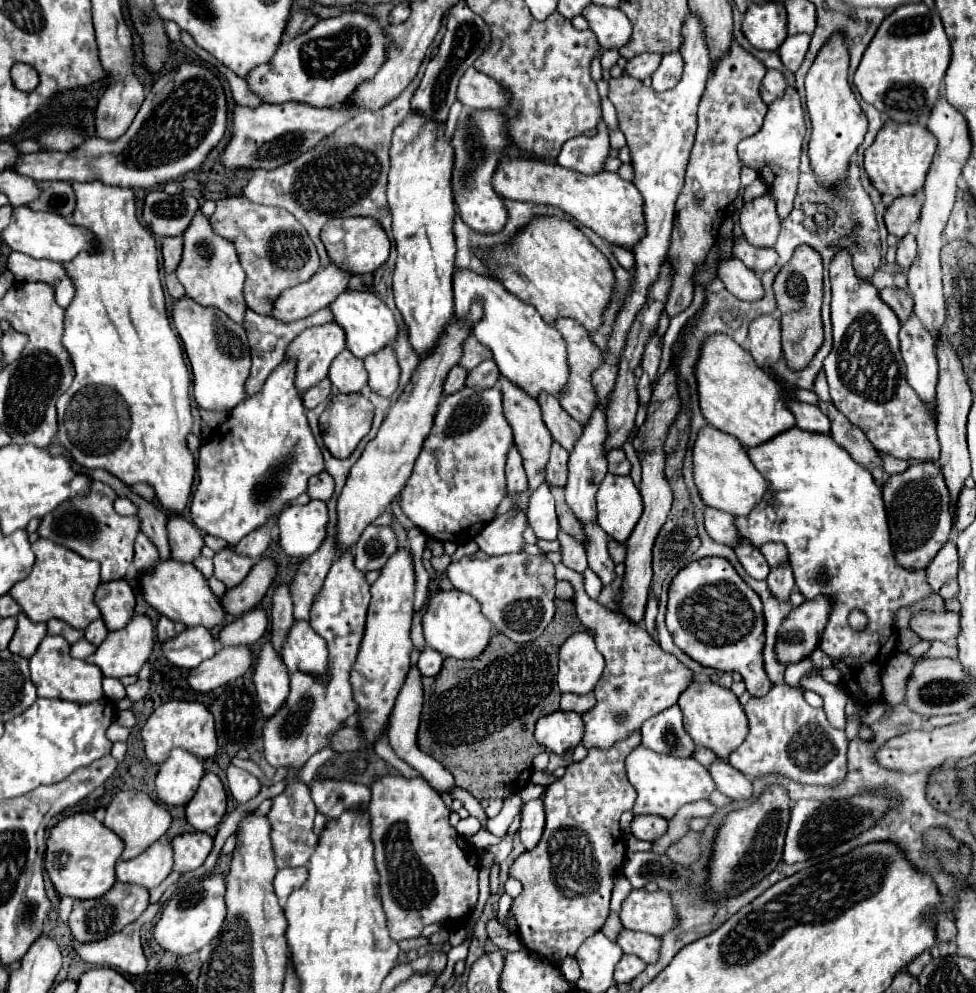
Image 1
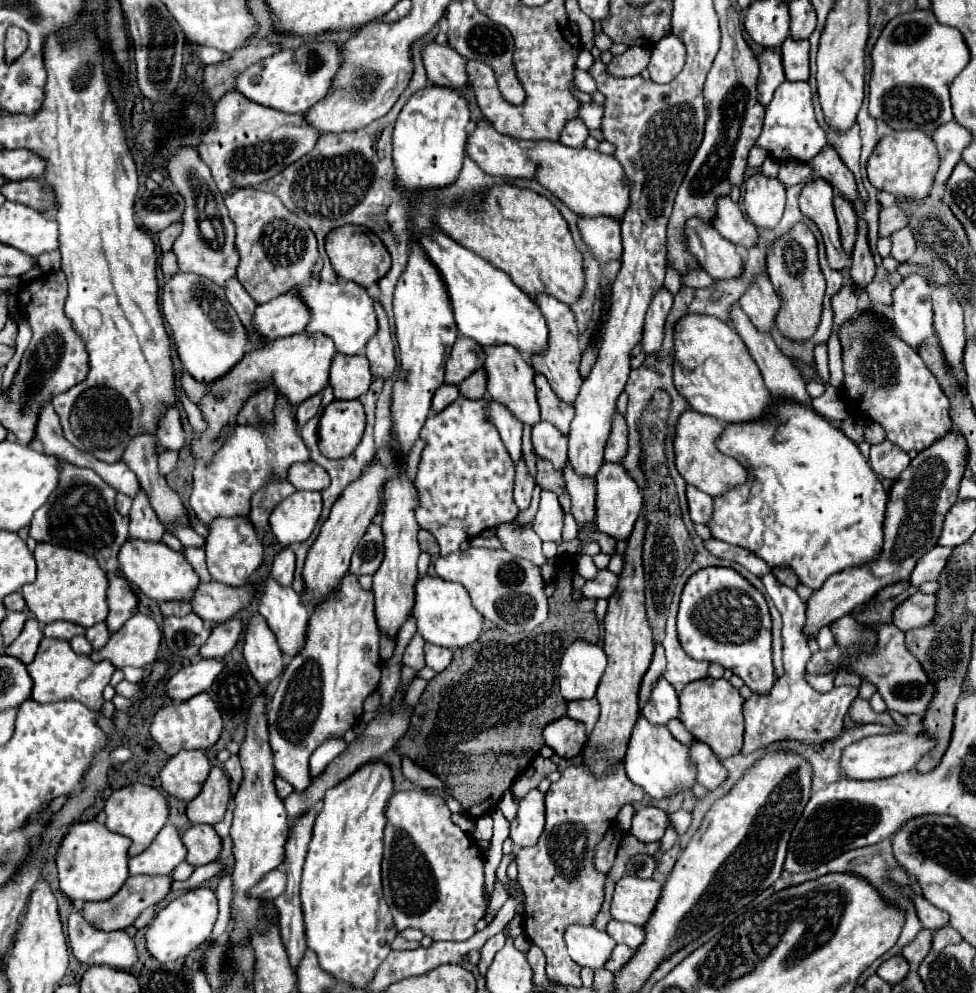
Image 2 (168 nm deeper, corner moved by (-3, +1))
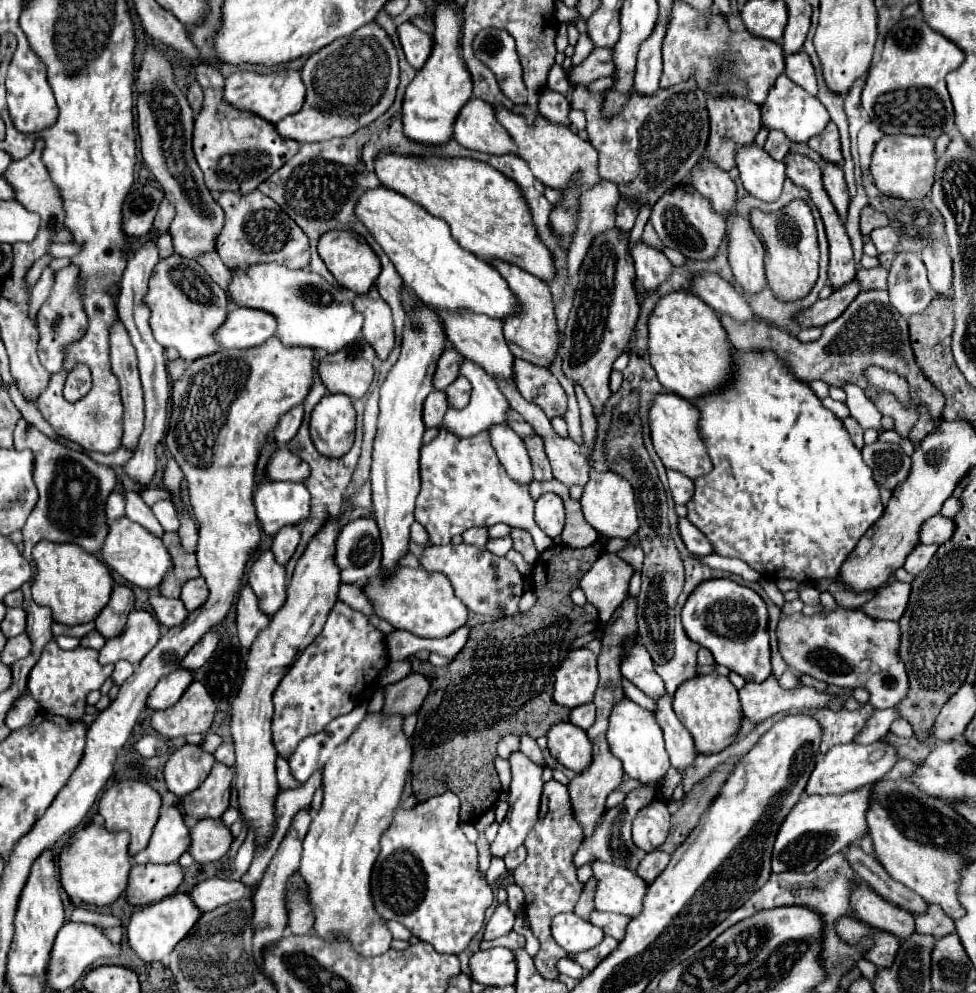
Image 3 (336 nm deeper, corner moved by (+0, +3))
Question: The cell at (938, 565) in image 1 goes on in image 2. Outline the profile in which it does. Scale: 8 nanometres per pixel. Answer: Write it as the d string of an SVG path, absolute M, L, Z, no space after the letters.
M934 546L928 554L924 554L916 562L916 566L914 566L912 574L910 574L910 582L914 586L918 586L918 584L928 582L928 580L938 580L942 568L946 566L946 556L950 556L950 552L952 550L946 548L946 546Z

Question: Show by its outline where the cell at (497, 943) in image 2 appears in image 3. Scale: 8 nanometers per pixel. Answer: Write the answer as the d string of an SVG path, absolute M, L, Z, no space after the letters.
M507 904L497 906L497 910L493 912L493 916L489 918L489 922L485 926L485 940L495 940L495 938L509 934L513 928L513 922L515 922L515 916L507 908Z

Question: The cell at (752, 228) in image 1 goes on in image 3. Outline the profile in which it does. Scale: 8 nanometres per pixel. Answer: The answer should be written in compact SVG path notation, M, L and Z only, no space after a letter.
M751 144L749 148L741 148L737 154L737 170L739 170L739 178L743 182L743 188L747 190L747 194L763 200L763 202L775 202L779 200L779 194L783 190L783 182L787 180L785 176L785 164L773 160L763 148Z

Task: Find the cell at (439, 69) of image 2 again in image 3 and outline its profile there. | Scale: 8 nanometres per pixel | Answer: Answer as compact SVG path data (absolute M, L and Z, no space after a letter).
M405 22L405 24L399 26L399 40L401 40L401 46L403 46L407 62L415 70L423 68L423 64L427 62L427 56L433 50L433 38L429 34L421 32L411 22Z

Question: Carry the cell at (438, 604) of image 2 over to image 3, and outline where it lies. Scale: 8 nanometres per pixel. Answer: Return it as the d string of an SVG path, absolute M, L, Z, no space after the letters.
M399 566L395 574L387 578L377 576L363 588L373 602L377 616L387 620L397 630L407 630L423 638L445 638L467 624L467 608L463 602L459 602L459 598L455 598L453 586L443 574L431 574L423 568L411 570Z

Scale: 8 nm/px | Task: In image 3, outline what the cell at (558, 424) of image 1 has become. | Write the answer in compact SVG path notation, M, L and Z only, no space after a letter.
M519 358L515 360L513 368L517 390L523 394L527 402L537 404L549 420L555 416L565 416L567 396L557 378L549 370L533 366L531 362L523 362Z

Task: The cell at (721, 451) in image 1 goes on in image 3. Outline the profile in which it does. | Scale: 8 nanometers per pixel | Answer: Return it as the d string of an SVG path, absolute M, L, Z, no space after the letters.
M661 394L655 398L653 408L649 412L651 420L651 436L655 444L655 452L663 460L665 468L685 474L687 478L695 480L703 474L711 472L711 458L707 454L707 448L703 444L703 438L699 434L699 408L687 402L685 398L677 398L677 394Z

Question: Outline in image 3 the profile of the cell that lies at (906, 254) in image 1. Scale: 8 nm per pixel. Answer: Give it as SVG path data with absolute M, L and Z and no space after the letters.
M883 226L883 228L875 228L871 232L871 240L875 244L875 248L881 254L893 252L899 246L899 236L895 234L895 230L891 230L891 226Z

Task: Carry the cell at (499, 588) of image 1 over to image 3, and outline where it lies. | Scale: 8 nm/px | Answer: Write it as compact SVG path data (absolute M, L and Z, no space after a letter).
M429 544L421 556L421 566L429 572L445 574L453 588L455 596L475 614L485 616L515 616L519 614L519 600L523 596L523 576L515 570L513 562L507 562L505 556L491 554L489 550L471 546L471 544L447 544L447 546L433 546Z

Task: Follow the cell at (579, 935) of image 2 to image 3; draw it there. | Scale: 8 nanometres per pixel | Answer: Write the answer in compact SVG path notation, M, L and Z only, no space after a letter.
M557 914L551 924L551 932L555 942L565 948L569 954L579 954L583 950L591 950L599 946L603 940L603 930L593 926L587 920L581 920L579 916L571 914Z

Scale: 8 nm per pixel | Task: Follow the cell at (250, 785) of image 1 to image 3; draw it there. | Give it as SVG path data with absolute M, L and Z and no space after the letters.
M225 740L217 750L215 750L215 760L225 764L225 766L233 766L235 764L235 750L233 750L233 742Z

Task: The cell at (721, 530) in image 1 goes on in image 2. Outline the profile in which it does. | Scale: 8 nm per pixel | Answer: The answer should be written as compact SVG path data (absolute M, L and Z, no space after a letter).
M686 486L686 498L688 498L688 514L692 518L692 522L700 522L706 524L706 520L710 520L710 508L712 508L712 496L700 492L694 486Z

